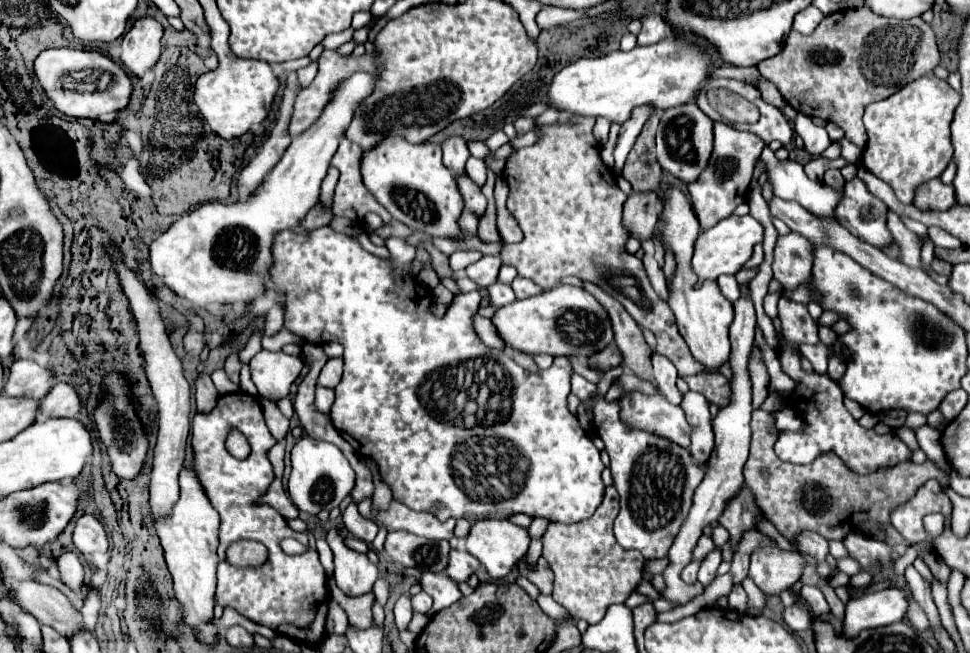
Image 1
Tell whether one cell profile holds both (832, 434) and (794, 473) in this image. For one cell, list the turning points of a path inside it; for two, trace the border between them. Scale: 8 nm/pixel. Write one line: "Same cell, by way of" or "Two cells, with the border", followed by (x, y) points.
Two cells, with the border (776, 453), (780, 460), (785, 460), (792, 464), (811, 464), (821, 453), (834, 453), (844, 462)

